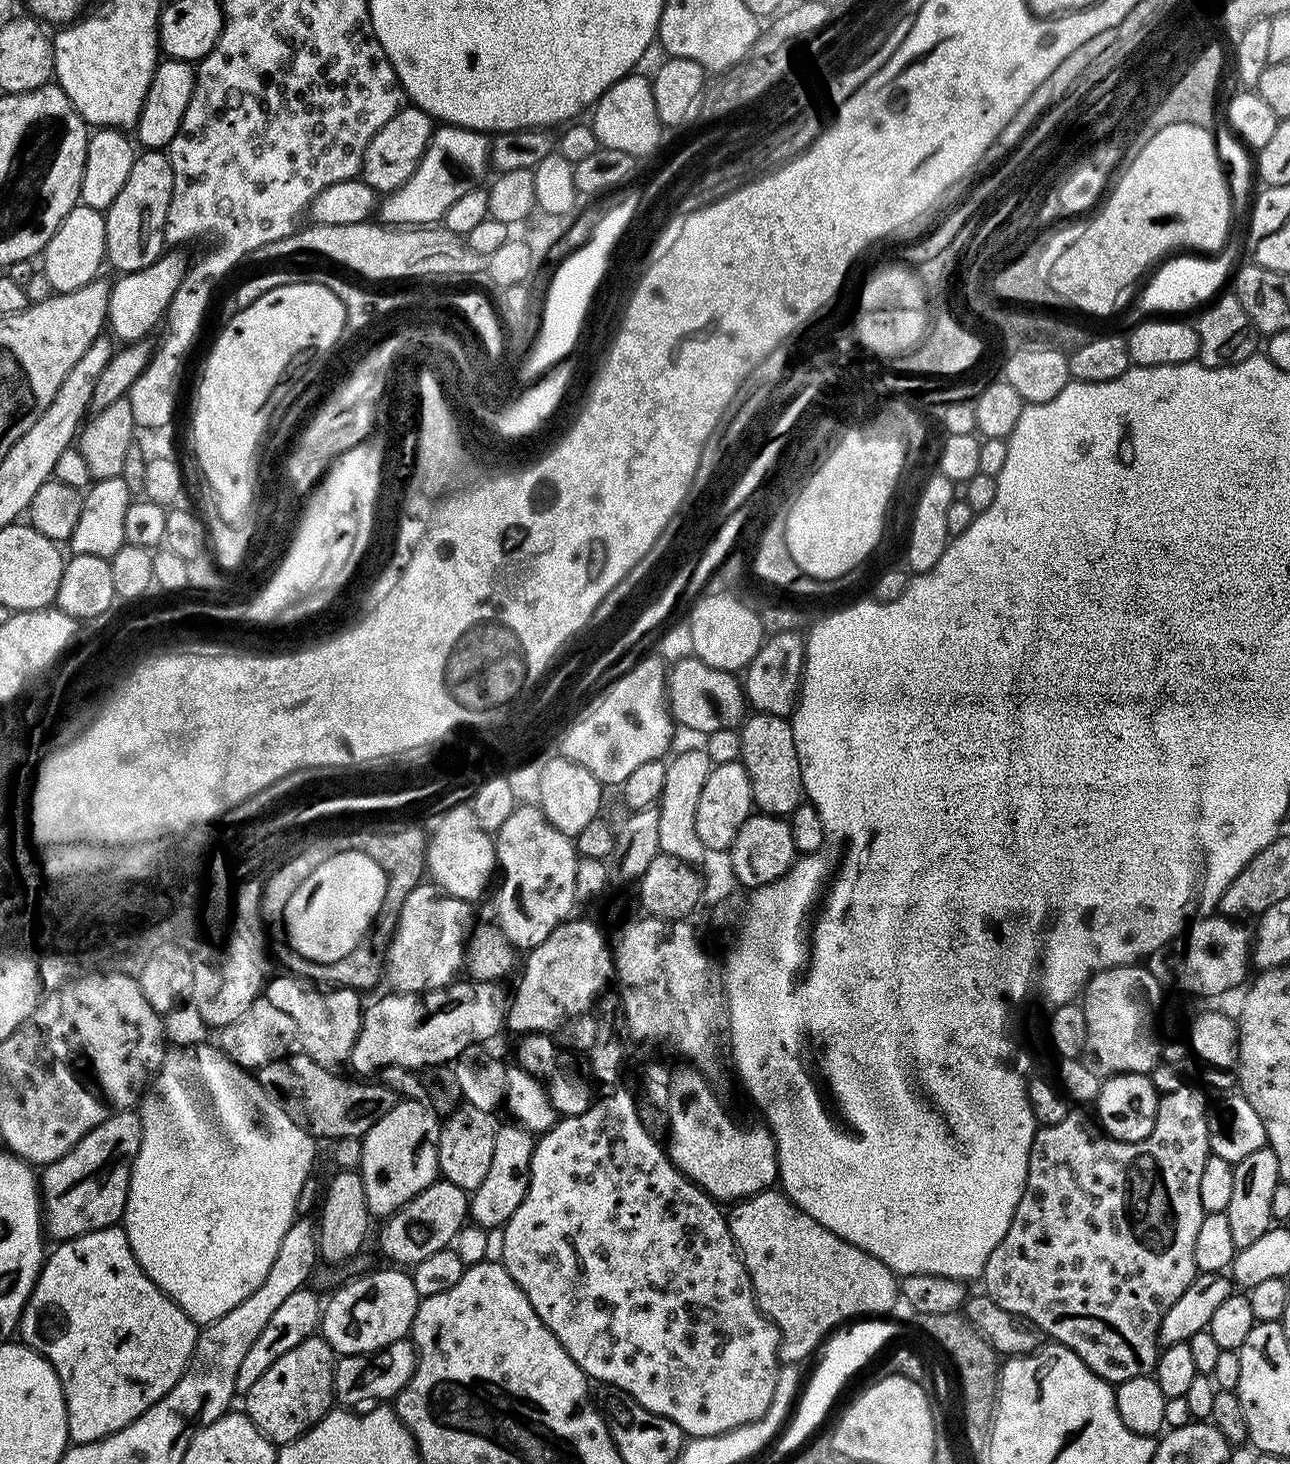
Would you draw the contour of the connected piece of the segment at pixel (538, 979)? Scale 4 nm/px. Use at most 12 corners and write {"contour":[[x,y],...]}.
{"contour":[[569,919],[527,953],[517,1034],[593,1011],[612,976],[612,948]]}

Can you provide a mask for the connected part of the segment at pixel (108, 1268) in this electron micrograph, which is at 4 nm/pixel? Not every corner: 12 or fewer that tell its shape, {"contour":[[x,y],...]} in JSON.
{"contour":[[123,1227],[53,1248],[18,1336],[69,1441],[176,1385],[198,1326]]}

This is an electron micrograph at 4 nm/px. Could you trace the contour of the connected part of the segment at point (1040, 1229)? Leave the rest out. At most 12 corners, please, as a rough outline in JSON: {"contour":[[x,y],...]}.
{"contour":[[1208,1096],[1037,1127],[983,1291],[1115,1386],[1196,1279]]}

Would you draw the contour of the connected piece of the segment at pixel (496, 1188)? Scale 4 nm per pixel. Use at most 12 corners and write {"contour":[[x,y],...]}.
{"contour":[[501,1123],[470,1216],[499,1229],[528,1189],[533,1133]]}

